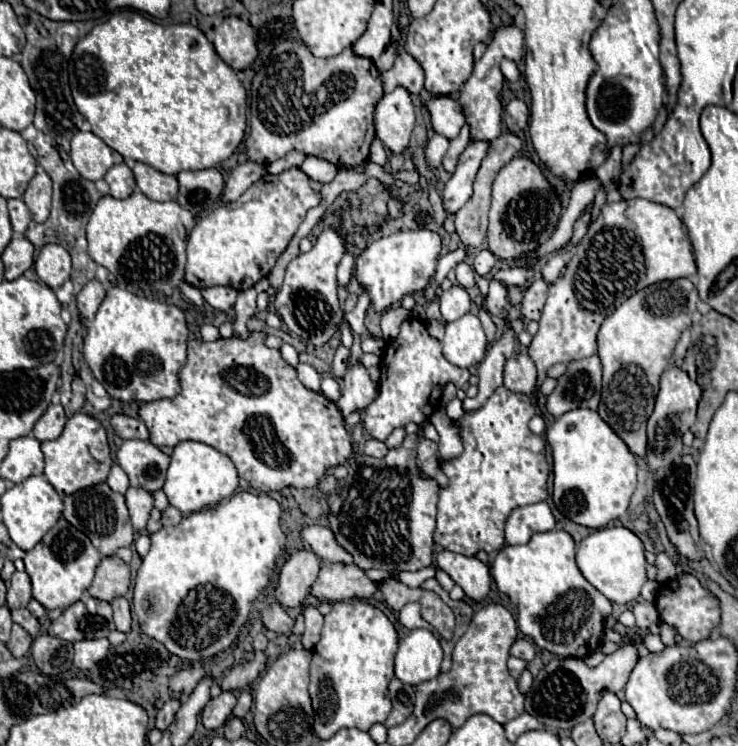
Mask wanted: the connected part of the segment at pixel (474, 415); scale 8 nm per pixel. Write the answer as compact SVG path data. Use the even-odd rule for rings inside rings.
M500 386L482 408L466 412L454 422L460 428L464 452L440 462L442 472L448 476L448 486L438 492L438 526L434 530L434 542L440 548L464 556L476 556L480 550L488 554L498 552L506 544L504 518L508 518L516 506L548 498L544 440L528 428L534 414L536 408L526 394Z

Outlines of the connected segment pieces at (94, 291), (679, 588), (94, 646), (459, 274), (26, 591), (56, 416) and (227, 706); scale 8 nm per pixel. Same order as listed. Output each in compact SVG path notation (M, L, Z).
M90 280L82 288L82 292L76 296L76 304L78 304L78 312L80 312L82 322L86 322L88 318L94 318L104 296L106 296L106 284L98 284L96 280Z
M682 574L660 586L660 592L656 598L656 610L660 612L662 622L676 626L678 634L688 642L700 642L700 640L708 638L710 632L720 622L718 600L708 590L704 590L700 586L700 582L690 574Z
M106 638L76 642L74 644L74 652L76 652L74 666L80 670L90 670L92 666L96 666L98 662L104 660L104 656L108 654L108 646L110 646L110 642Z
M460 262L456 268L456 280L458 280L458 284L462 286L462 288L472 288L476 282L474 282L474 268L472 266L468 266L466 262Z
M14 572L12 574L12 584L8 588L6 594L6 604L10 610L14 608L24 608L28 606L32 598L32 586L30 586L30 578L26 572Z
M52 404L48 406L48 410L42 414L42 418L36 422L32 434L44 442L44 440L56 440L66 424L66 414L64 408L60 404Z
M222 692L218 698L210 700L206 704L206 708L202 710L202 724L208 730L216 730L216 728L224 726L228 716L232 714L234 706L236 706L236 696L232 692Z

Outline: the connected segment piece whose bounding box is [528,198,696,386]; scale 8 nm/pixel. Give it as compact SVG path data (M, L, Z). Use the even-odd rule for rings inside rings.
M642 198L634 200L620 200L604 204L600 216L590 224L586 236L570 254L570 260L564 272L558 276L556 282L548 286L548 298L542 310L540 328L528 346L528 356L534 360L538 368L538 386L546 378L546 370L556 362L572 362L586 356L596 354L596 336L606 316L614 312L624 300L628 300L638 290L662 282L662 280L676 280L688 278L696 274L696 264L692 256L692 244L688 242L688 234L684 230L682 220L676 212L668 206L660 206L656 202L648 202Z

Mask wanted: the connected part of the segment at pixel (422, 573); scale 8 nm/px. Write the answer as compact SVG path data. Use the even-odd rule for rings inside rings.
M428 566L428 568L418 570L418 572L398 572L396 576L398 576L406 586L410 586L410 588L418 588L424 580L434 578L434 576L436 576L436 570L434 570L432 566Z

